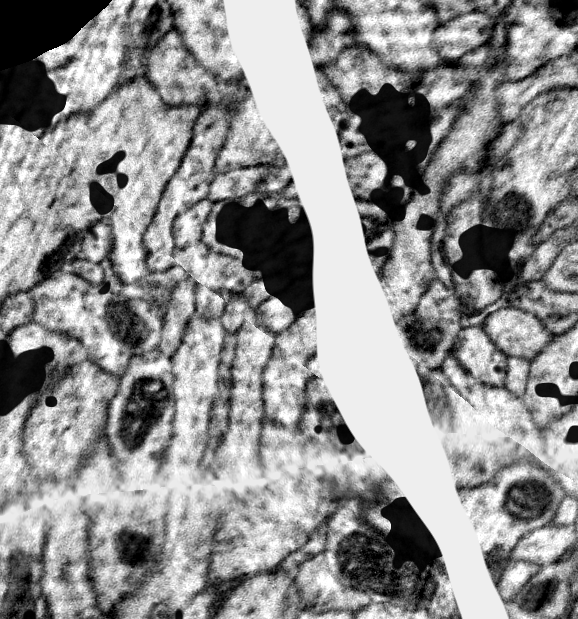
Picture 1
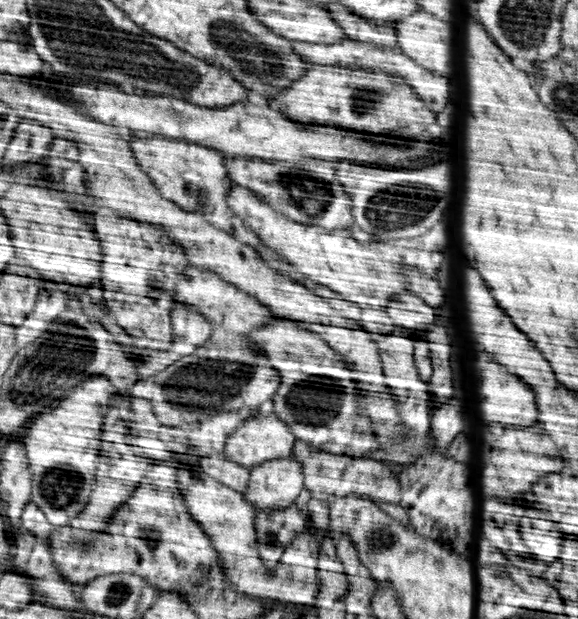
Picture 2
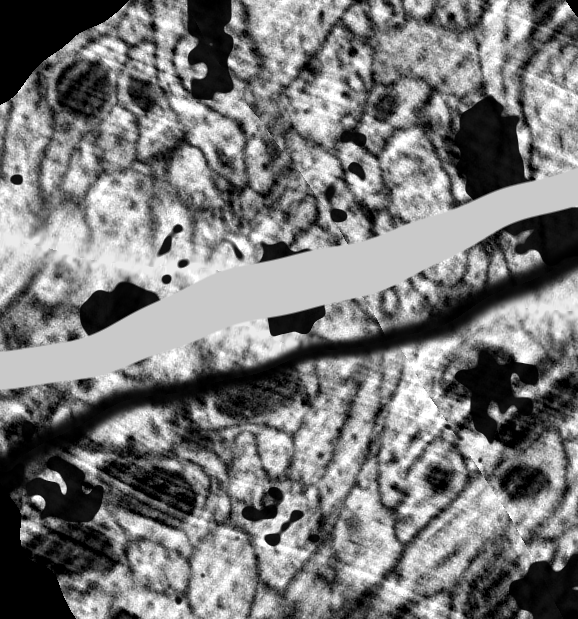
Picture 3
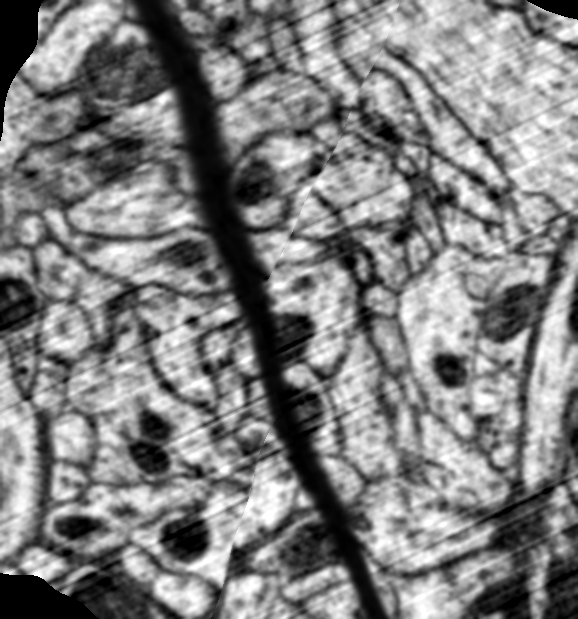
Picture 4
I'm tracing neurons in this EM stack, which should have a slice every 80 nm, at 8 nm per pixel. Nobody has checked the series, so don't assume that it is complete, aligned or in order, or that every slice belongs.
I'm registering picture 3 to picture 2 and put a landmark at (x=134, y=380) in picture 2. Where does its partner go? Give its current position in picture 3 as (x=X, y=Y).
(x=201, y=430)

